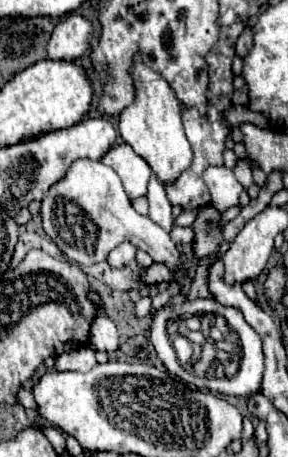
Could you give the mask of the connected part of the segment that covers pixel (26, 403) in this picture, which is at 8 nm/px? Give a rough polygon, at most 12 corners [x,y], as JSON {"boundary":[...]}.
{"boundary":[[30,386],[16,392],[18,404],[34,410],[34,398]]}

